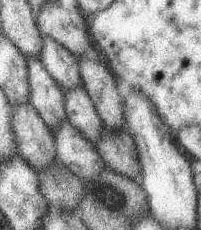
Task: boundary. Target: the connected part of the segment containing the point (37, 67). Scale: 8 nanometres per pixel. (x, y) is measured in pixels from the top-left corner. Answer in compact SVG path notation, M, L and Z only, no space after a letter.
M26 57L26 60L30 85L29 102L39 112L43 121L53 130L58 127L58 124L65 122L68 117L65 109L64 91L49 75L38 57Z

